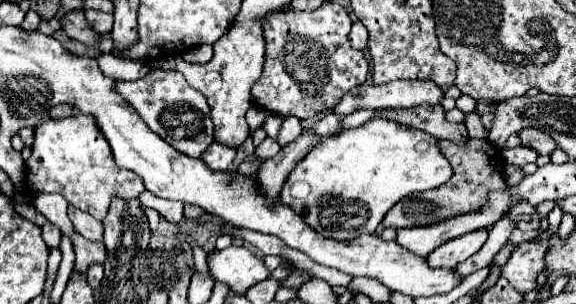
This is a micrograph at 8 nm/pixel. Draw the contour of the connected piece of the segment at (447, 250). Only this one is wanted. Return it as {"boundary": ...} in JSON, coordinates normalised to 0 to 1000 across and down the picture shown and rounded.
{"boundary":[[[833,753],[823,766],[809,766],[802,780],[781,786],[771,806],[764,806],[757,826],[750,826],[740,859],[747,878],[767,878],[767,885],[788,885],[795,865],[809,859],[816,839],[823,839],[840,793],[847,786],[847,760]]]}

